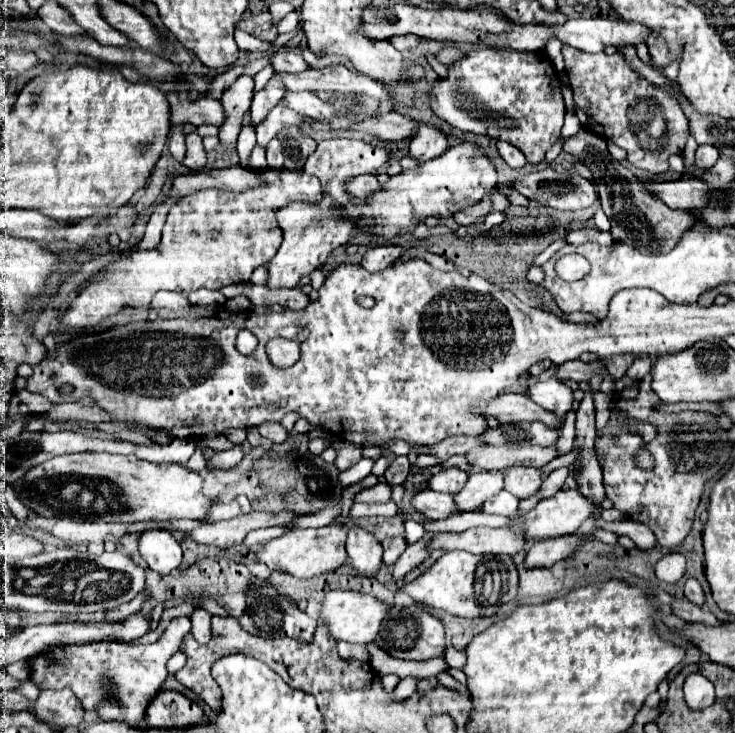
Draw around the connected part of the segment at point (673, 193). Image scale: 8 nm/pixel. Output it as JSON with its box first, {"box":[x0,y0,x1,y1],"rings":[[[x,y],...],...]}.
{"box":[648,178,710,210],"rings":[[[680,178],[674,182],[652,182],[648,184],[648,190],[652,190],[662,202],[666,202],[668,208],[700,210],[708,204],[710,186],[696,178]]]}

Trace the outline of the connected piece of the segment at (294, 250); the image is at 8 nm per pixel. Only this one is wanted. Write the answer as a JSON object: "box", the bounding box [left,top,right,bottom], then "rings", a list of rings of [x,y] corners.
{"box":[268,138,392,288],"rings":[[[330,138],[318,142],[316,152],[312,152],[304,164],[304,172],[314,174],[322,186],[322,200],[314,206],[306,206],[306,202],[292,202],[278,212],[278,224],[284,232],[284,242],[278,254],[268,262],[268,286],[270,288],[292,288],[298,284],[300,276],[310,274],[314,268],[326,264],[330,252],[342,244],[346,244],[356,234],[356,222],[352,218],[342,218],[338,210],[352,200],[346,192],[346,184],[358,174],[374,174],[384,164],[388,164],[392,152],[382,146],[372,146],[364,140],[354,138]]]}

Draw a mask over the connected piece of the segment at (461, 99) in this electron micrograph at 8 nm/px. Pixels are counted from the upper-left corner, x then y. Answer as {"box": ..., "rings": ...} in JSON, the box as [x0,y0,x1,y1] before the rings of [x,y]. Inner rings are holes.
{"box":[430,50,564,164],"rings":[[[474,50],[460,62],[448,66],[448,78],[440,80],[430,94],[430,106],[438,118],[446,120],[450,126],[486,134],[496,140],[506,140],[520,148],[530,164],[544,160],[544,154],[556,144],[564,126],[564,100],[562,100],[562,80],[550,58],[544,52],[516,52],[516,50]]]}

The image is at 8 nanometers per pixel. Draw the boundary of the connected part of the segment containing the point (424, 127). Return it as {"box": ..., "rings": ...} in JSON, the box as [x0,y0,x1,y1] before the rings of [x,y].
{"box":[410,122,448,162],"rings":[[[422,122],[410,142],[410,156],[424,162],[440,156],[448,148],[448,136],[430,122]]]}

